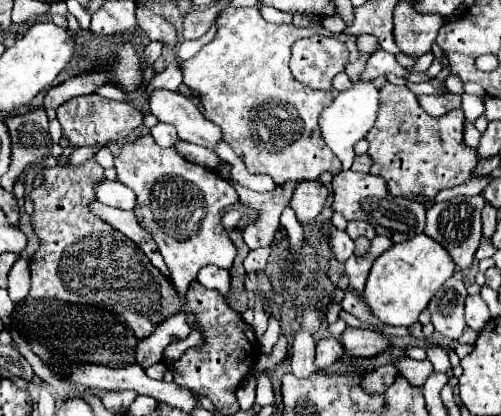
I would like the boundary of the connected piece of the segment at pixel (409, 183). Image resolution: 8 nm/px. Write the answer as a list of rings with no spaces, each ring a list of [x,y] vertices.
[[[388,83],[386,91],[380,91],[380,109],[376,123],[366,137],[366,141],[370,143],[368,155],[374,161],[370,173],[384,177],[388,191],[396,197],[434,199],[438,191],[466,183],[474,175],[478,153],[476,149],[464,145],[462,131],[462,109],[432,117],[422,109],[418,97],[406,85]]]

